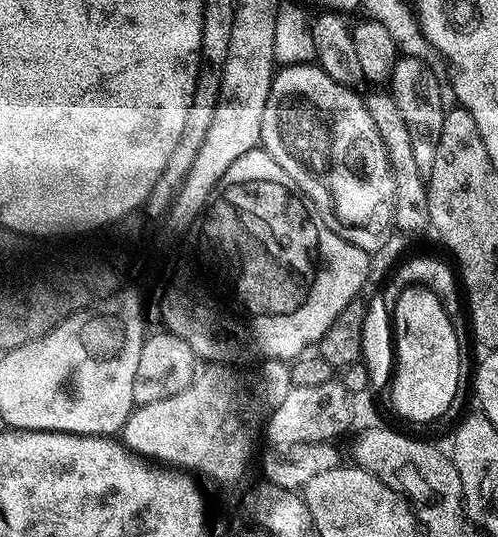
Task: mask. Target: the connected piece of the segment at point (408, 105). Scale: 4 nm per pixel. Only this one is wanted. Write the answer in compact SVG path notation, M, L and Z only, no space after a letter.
M400 56L395 63L395 70L389 82L389 92L397 103L397 111L401 111L401 119L405 119L405 127L409 127L409 143L413 147L413 160L417 163L417 171L425 178L433 171L433 162L437 156L437 139L441 139L441 123L444 111L441 105L443 89L435 73L427 61Z

